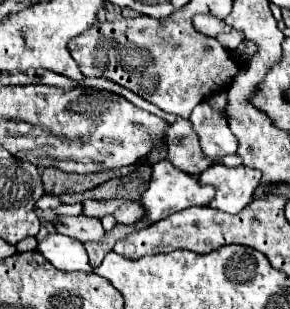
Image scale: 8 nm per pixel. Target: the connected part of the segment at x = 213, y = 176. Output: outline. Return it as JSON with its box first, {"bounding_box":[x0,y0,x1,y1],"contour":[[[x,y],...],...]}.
{"bounding_box":[199,164,261,214],"contour":[[[213,164],[199,176],[199,182],[211,184],[217,190],[209,204],[211,208],[227,214],[239,214],[253,200],[253,192],[261,182],[261,172],[247,166],[227,168],[223,164]]]}

